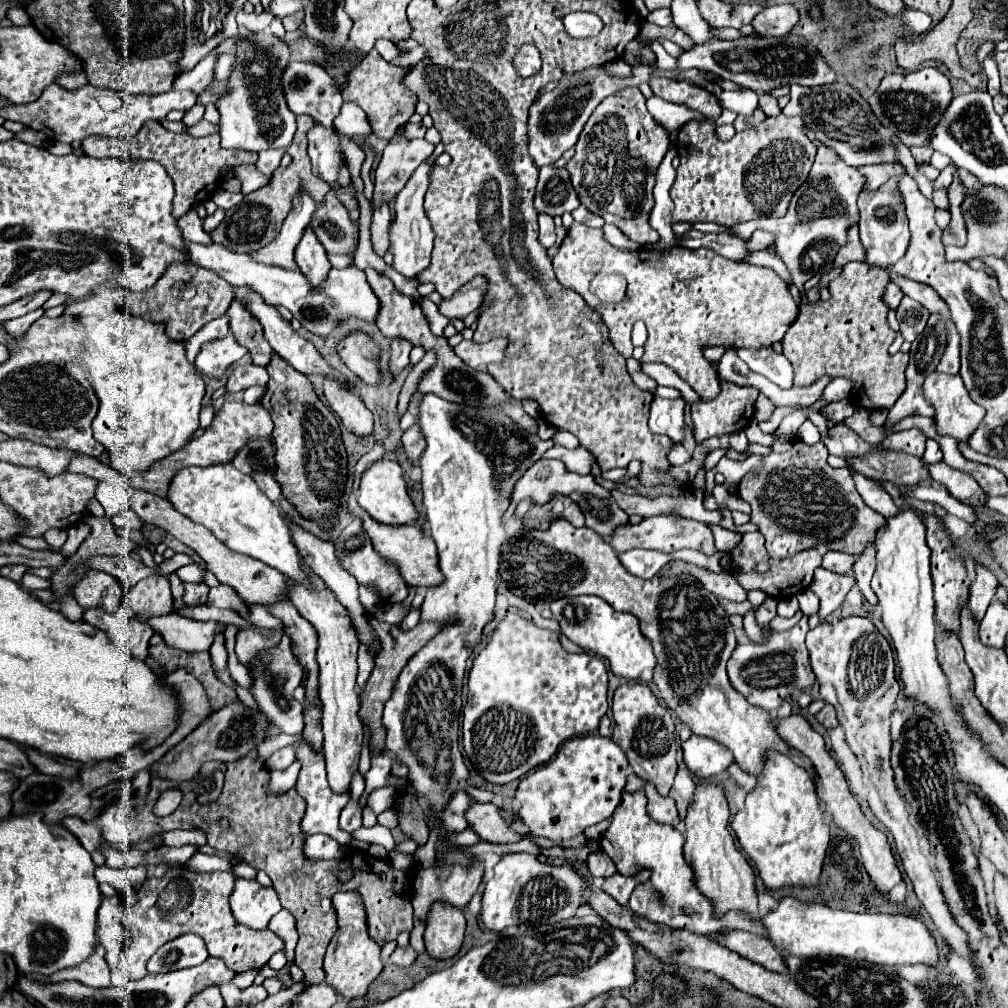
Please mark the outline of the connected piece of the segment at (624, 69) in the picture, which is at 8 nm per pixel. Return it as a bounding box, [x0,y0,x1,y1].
[606,58,630,76]

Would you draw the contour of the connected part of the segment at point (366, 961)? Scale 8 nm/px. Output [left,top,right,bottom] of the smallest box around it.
[324,890,382,998]

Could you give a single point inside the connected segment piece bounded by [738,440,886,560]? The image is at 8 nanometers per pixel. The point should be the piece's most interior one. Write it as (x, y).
(807, 504)

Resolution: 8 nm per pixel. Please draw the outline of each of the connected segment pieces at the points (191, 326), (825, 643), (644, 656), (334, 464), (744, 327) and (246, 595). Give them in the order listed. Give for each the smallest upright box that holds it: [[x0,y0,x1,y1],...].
[[124,264,234,342],[806,616,976,970],[550,596,656,680],[262,356,348,528],[552,248,796,398],[130,490,290,606]]

